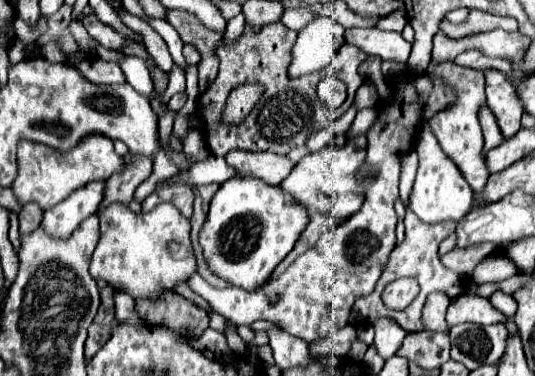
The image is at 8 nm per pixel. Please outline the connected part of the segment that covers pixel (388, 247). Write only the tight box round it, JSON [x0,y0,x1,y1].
[188,69,434,341]

